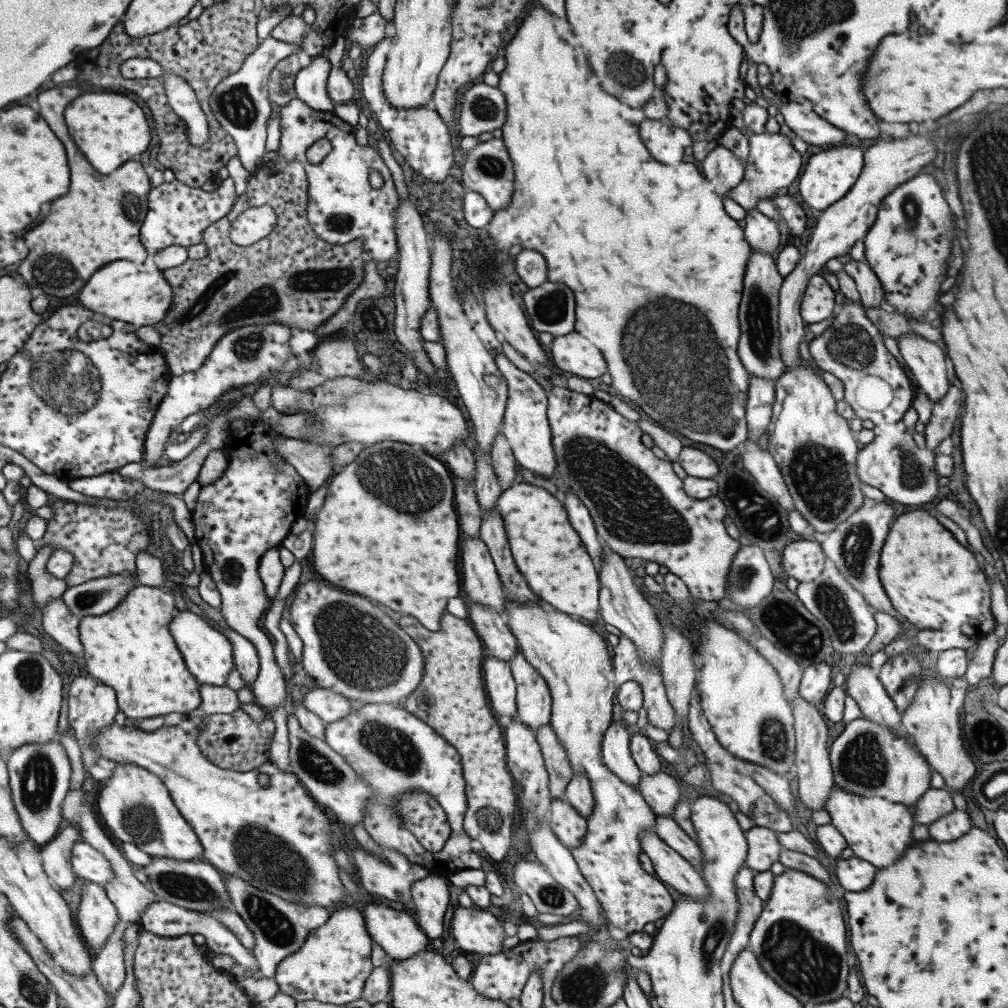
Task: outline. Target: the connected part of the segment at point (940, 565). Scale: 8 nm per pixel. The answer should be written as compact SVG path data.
M916 510L900 516L892 524L892 530L884 542L880 556L880 580L891 605L905 620L920 630L954 631L982 640L992 629L999 629L990 610L990 586L980 570L974 554L958 544L950 530L946 530L934 516L924 510Z

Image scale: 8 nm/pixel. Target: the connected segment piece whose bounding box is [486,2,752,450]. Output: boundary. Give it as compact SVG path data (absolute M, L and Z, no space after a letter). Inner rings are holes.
M534 2L524 14L520 26L516 28L516 32L503 49L506 68L499 73L497 86L498 90L504 93L506 101L506 122L501 128L502 139L514 164L516 178L512 202L505 209L494 212L492 221L486 227L495 248L509 249L518 244L523 249L535 250L545 258L547 280L565 284L572 289L576 299L572 332L580 334L602 352L607 362L608 374L612 378L611 385L618 390L624 400L635 402L642 412L646 412L655 422L659 422L660 426L674 434L682 434L696 443L708 444L718 450L739 450L742 443L748 440L749 431L745 414L750 374L742 364L737 349L741 335L739 305L744 290L745 268L752 250L744 230L740 228L738 221L726 214L723 198L712 191L704 175L698 172L693 163L681 160L680 164L660 164L652 158L652 154L646 150L638 136L638 124L646 119L644 109L632 110L624 102L616 100L614 94L608 94L604 90L602 80L598 80L592 74L584 50L576 42L570 26L562 22L556 24L554 16L546 8L542 8L540 2ZM666 166L674 166L672 174L668 174Z

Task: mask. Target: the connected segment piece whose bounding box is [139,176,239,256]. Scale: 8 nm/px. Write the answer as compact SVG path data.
M230 176L214 192L188 187L178 180L160 184L152 188L148 196L147 215L139 234L141 243L151 256L168 246L189 247L200 244L203 242L202 233L226 216L238 198L239 192L236 192L234 179Z

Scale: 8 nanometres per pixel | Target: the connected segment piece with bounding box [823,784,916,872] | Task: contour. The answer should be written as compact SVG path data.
M832 786L825 805L830 822L844 835L854 855L873 864L878 871L893 865L894 861L914 842L913 814L905 804L884 797L863 797Z

